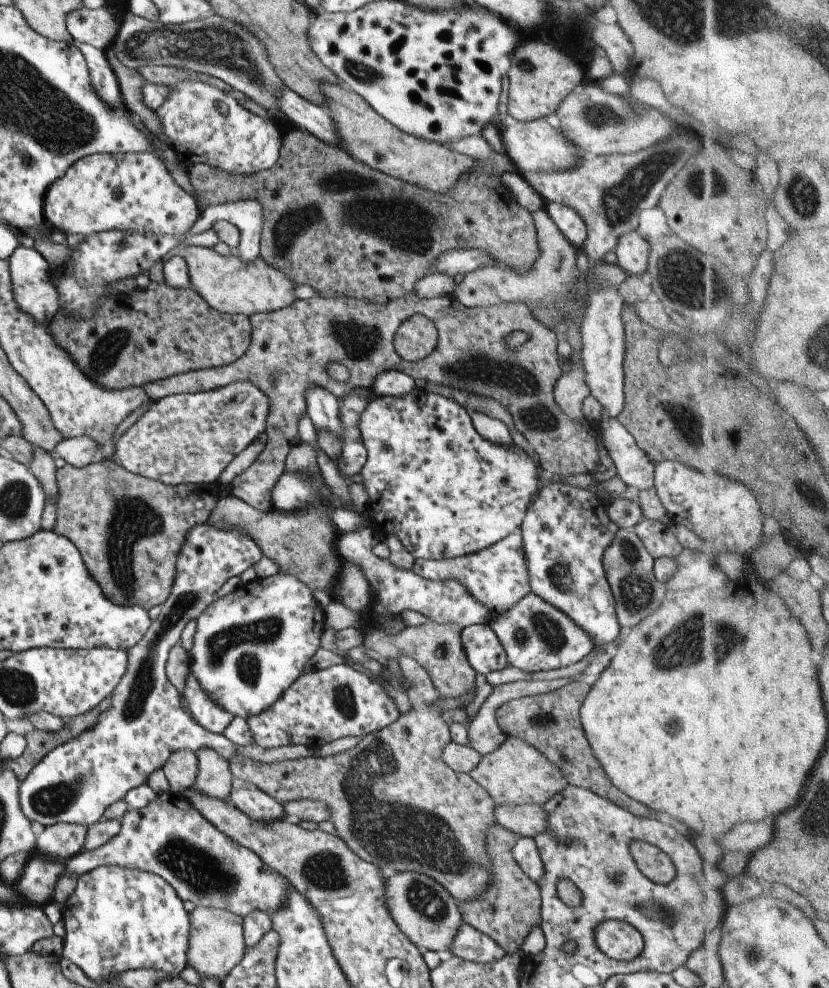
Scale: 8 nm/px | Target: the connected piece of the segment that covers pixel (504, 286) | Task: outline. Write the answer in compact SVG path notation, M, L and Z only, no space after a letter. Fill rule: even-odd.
M539 208L530 212L538 243L538 257L530 269L520 273L503 265L479 267L465 274L456 284L451 296L466 307L499 307L505 303L523 303L530 313L533 308L551 308L561 314L560 324L569 326L577 318L582 318L586 308L585 300L579 304L579 271L574 263L575 248L563 238L545 210Z

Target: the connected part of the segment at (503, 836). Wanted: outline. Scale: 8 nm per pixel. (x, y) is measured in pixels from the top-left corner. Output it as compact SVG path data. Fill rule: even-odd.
M497 821L484 830L486 855L490 861L490 883L478 894L476 899L455 901L463 923L475 928L491 940L494 940L505 953L515 953L520 950L521 943L533 925L539 925L540 892L538 886L530 881L517 866L511 854L511 847L520 839L519 833L514 833Z

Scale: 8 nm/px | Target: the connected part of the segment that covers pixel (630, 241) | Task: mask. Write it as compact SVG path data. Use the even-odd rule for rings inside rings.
M634 231L622 234L617 239L617 244L614 248L616 265L626 272L627 275L640 275L647 270L646 266L649 257L649 246L644 237L635 235Z

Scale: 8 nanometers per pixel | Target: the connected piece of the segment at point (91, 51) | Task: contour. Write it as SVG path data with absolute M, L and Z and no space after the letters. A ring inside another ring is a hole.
M73 38L70 42L81 51L87 65L91 86L97 96L110 109L121 107L120 90L104 52L90 44L75 41Z

